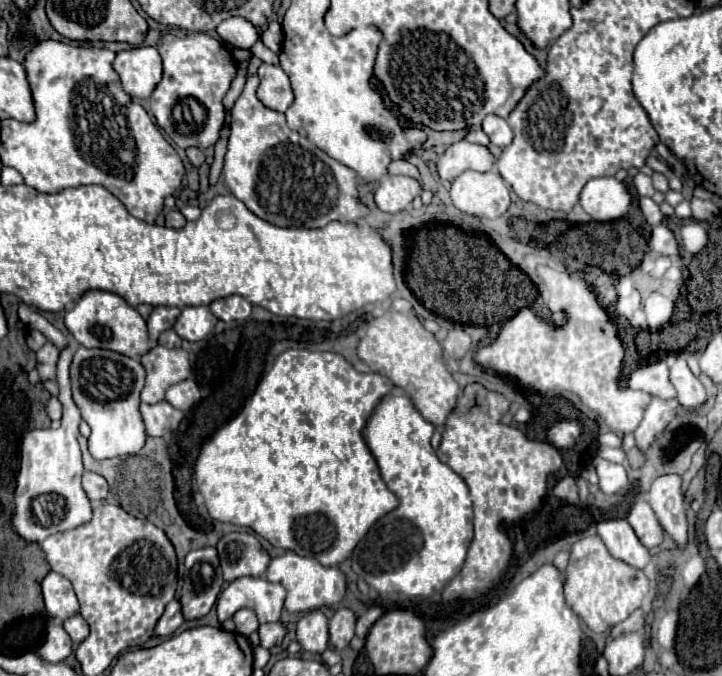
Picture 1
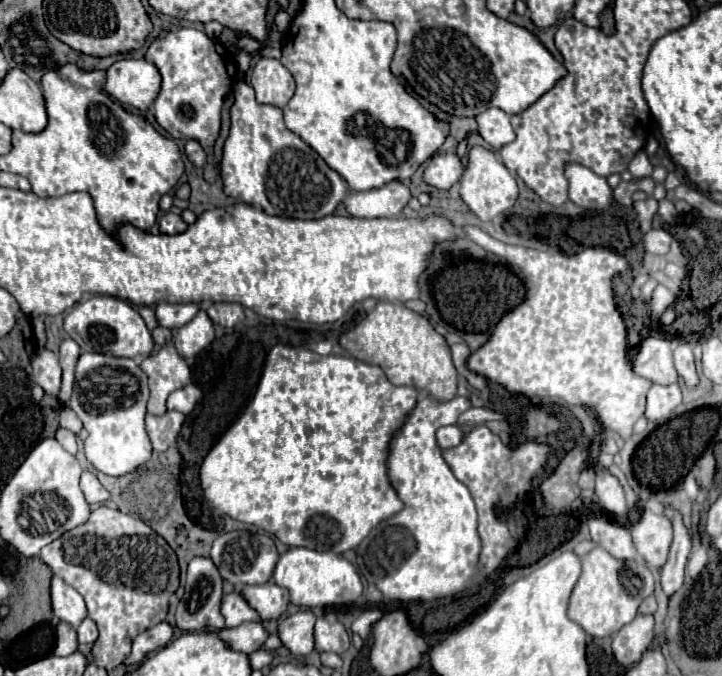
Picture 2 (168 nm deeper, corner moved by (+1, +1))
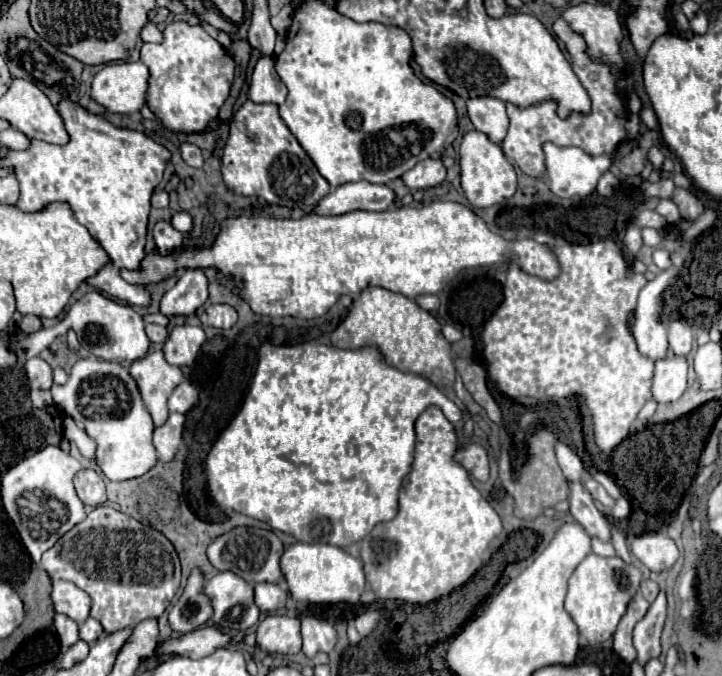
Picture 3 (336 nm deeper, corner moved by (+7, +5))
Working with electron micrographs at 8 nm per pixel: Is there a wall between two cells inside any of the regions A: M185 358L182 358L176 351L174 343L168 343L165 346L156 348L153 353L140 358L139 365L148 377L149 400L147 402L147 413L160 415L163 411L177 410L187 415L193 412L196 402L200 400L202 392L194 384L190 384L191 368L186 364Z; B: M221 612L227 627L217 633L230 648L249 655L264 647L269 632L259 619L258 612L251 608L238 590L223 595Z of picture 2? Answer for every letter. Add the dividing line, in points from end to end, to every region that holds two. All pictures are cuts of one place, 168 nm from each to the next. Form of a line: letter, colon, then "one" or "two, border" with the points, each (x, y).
A: two, border (189, 384), (178, 387), (166, 398), (167, 408)
B: two, border (258, 619), (244, 621), (239, 625), (227, 627)

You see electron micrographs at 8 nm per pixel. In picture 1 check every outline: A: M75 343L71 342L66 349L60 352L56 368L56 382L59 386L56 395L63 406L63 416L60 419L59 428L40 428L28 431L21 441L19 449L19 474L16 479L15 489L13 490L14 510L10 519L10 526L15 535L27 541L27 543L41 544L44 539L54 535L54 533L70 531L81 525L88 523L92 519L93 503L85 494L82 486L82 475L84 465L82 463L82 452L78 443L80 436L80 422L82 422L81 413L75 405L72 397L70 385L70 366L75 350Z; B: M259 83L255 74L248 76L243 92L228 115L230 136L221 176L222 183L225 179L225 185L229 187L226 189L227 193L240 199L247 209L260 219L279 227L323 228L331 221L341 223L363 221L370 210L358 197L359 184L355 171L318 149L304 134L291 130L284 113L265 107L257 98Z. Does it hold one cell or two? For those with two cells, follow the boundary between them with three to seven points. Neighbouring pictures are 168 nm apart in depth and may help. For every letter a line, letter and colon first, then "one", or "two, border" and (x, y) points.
A: one
B: one

